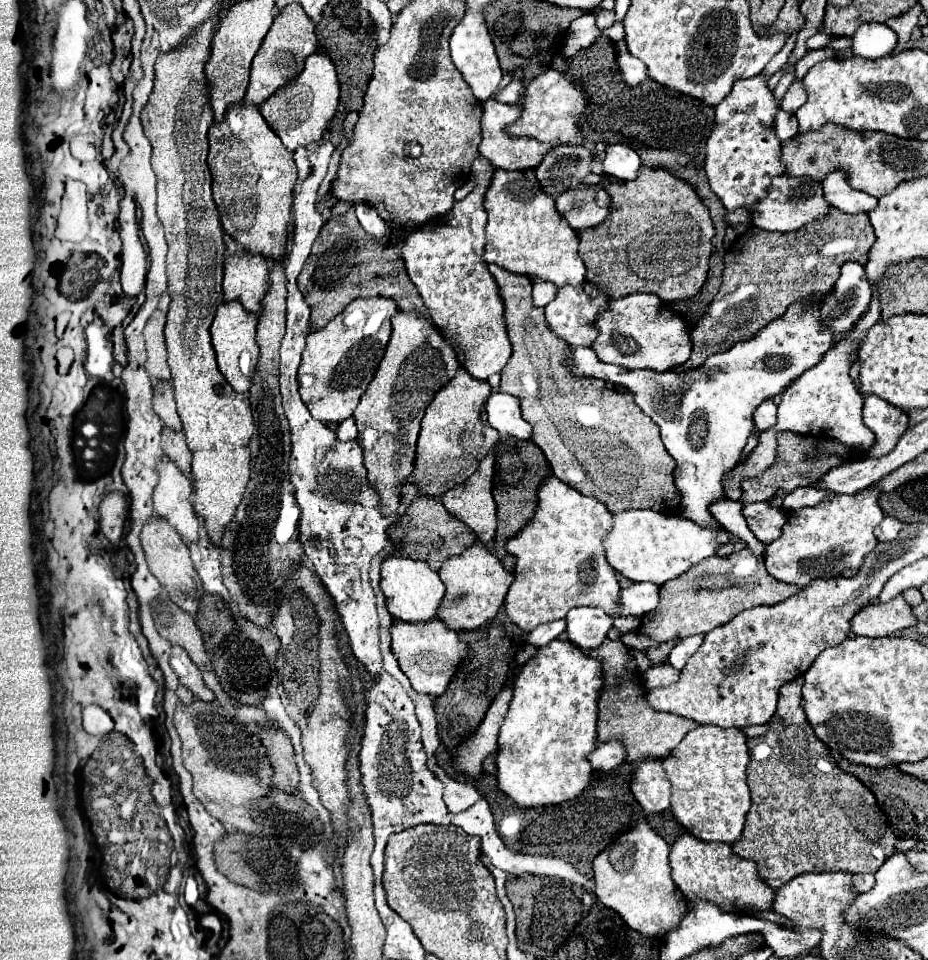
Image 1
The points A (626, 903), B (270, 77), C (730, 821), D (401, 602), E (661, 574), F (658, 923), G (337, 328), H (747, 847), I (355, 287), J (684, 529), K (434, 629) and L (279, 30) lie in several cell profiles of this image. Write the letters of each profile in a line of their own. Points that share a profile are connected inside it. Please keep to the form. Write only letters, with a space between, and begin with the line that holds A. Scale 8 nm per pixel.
A F
B L
C
D
E J
G
H
I
K

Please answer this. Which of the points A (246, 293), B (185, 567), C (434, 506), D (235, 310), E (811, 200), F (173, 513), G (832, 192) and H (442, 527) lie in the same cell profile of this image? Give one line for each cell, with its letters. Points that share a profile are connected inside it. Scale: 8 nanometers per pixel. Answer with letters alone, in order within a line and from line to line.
A
B
C H
D
E
F
G

